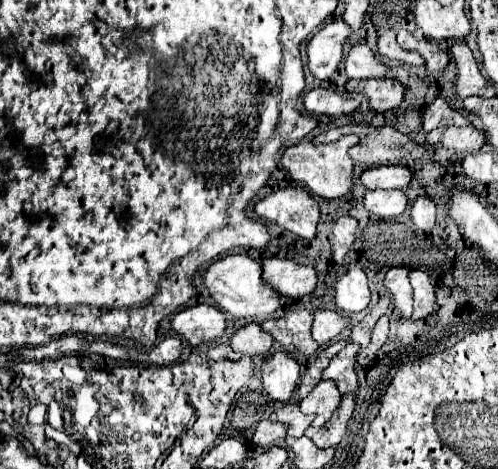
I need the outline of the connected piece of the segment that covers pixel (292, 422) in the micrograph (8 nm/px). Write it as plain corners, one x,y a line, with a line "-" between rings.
284,403
282,407
274,409
274,411
270,413
270,419
272,419
272,421
286,423
290,437
300,437
300,435
304,435
306,427
312,423
312,417
310,417
310,415
304,415
304,413
298,409
296,403

